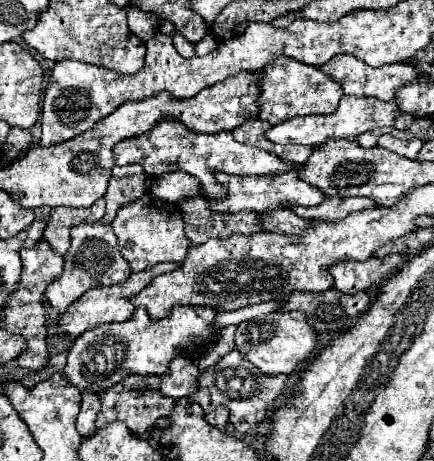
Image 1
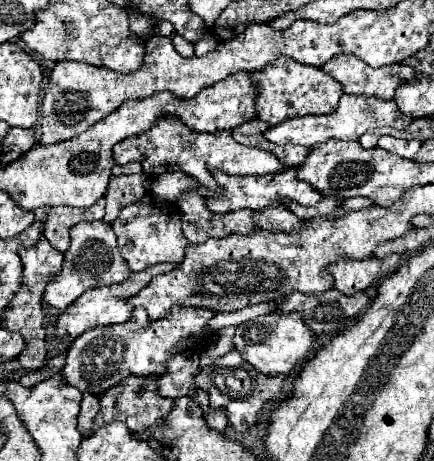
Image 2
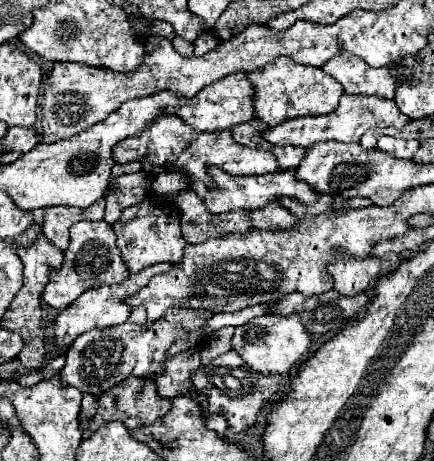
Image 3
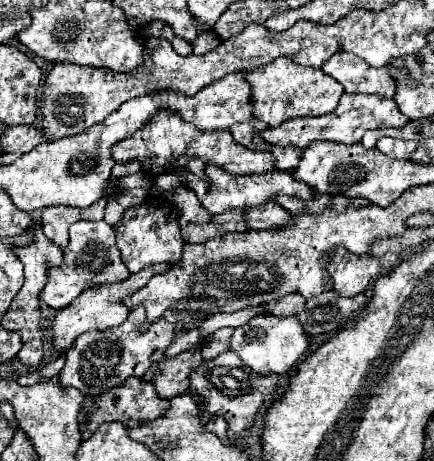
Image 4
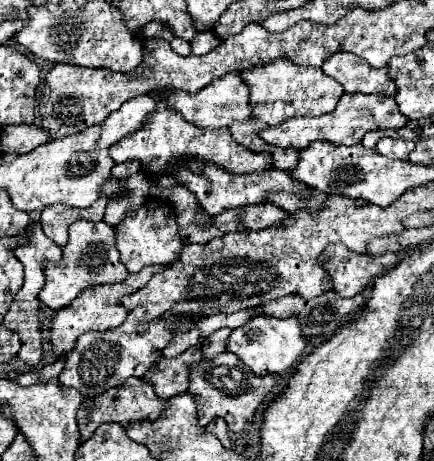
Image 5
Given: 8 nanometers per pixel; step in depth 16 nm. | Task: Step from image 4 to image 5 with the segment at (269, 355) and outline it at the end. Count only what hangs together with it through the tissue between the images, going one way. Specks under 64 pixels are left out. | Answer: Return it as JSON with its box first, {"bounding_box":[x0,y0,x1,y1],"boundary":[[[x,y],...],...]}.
{"bounding_box":[228,316,308,374],"boundary":[[[256,316],[244,326],[236,328],[228,340],[228,350],[234,352],[256,374],[284,374],[304,354],[306,346],[308,338],[302,336],[300,322],[294,316]]]}

